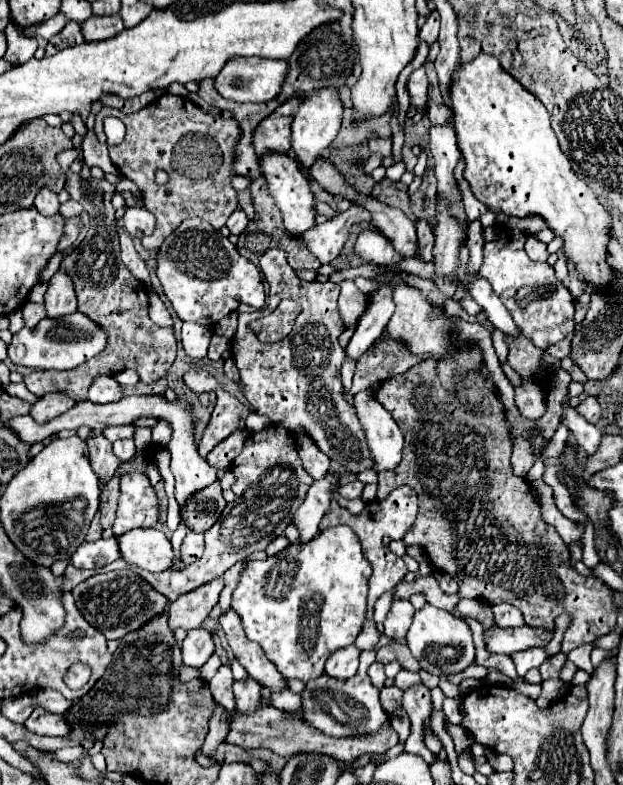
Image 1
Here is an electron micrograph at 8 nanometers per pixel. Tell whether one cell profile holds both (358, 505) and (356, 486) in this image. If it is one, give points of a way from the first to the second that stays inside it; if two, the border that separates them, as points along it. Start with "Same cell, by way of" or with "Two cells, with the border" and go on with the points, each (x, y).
Two cells, with the border (337, 488), (338, 495), (340, 495), (340, 497), (344, 497), (344, 499), (354, 500), (356, 498), (361, 497)

